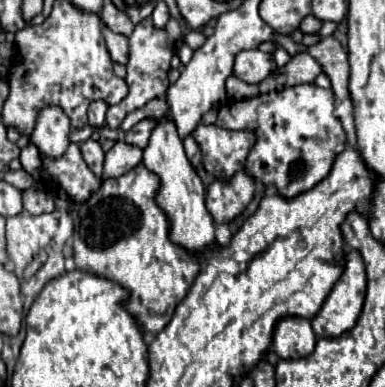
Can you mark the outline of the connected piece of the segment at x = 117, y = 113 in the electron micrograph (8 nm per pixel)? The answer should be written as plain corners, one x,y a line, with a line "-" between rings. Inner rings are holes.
145,19
141,23
135,25
135,31
129,35
129,61
127,61
127,87
129,87
129,95
119,101
117,105
111,105
107,109
107,127
117,129
121,125
121,121
125,119
127,113
141,109
147,101
165,95
167,87
169,87
169,79
167,73
171,69
171,49
167,45
167,33
163,29
155,29
151,19

